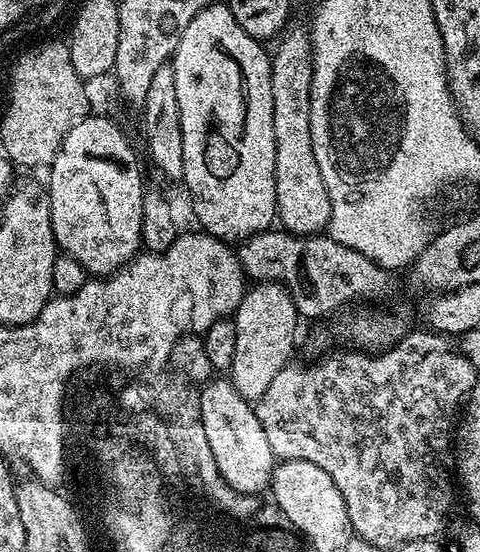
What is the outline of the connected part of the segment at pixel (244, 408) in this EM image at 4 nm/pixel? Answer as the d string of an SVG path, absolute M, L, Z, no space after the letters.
M217 376L200 387L201 415L203 428L207 432L207 444L215 456L219 472L231 488L241 493L260 495L264 486L270 485L275 459L271 444L259 424L256 409L233 387L232 381L225 376Z

